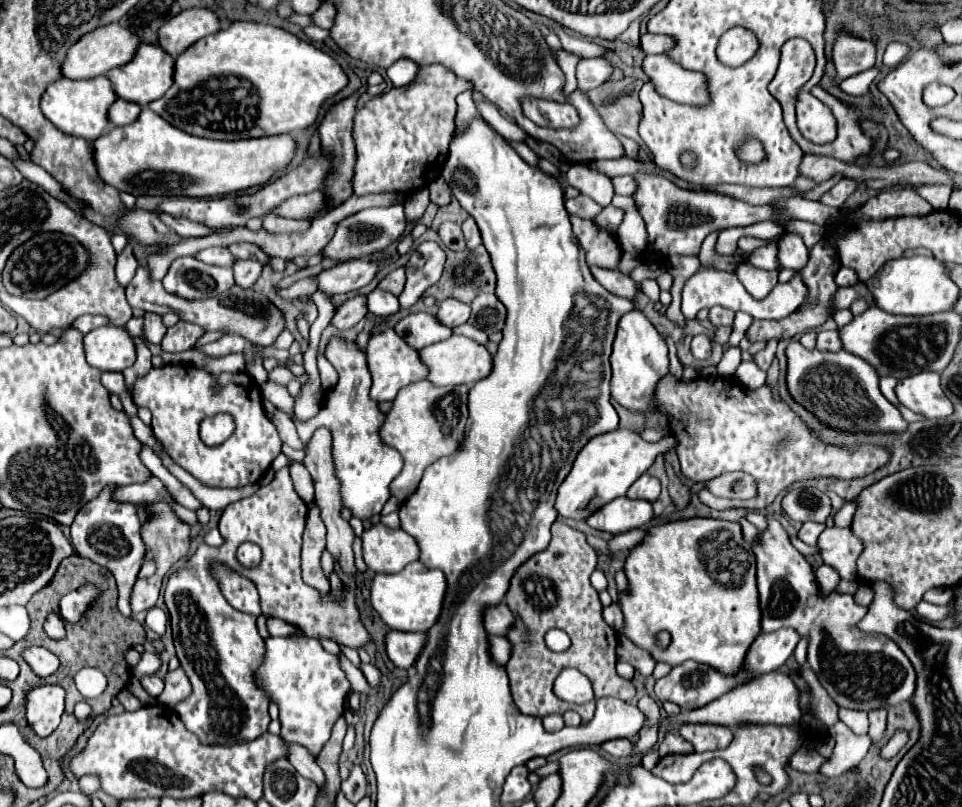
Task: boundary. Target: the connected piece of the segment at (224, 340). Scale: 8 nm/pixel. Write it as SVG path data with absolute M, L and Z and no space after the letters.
M224 335L219 340L206 344L199 350L212 357L223 357L230 353L243 352L248 342L239 335Z

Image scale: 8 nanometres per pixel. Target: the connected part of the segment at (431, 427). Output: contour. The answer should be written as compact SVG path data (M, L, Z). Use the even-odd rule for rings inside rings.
M428 380L412 382L410 386L404 386L396 400L392 410L386 416L386 422L380 430L382 440L396 448L404 458L404 468L398 474L398 478L390 484L392 496L398 498L398 502L404 502L410 498L410 494L418 488L418 482L426 470L436 458L452 454L462 438L464 438L464 426L468 418L468 406L466 406L466 394L468 386L454 386L454 388L438 388Z

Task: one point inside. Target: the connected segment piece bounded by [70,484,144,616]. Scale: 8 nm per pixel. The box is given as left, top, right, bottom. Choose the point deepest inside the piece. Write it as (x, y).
(107, 532)

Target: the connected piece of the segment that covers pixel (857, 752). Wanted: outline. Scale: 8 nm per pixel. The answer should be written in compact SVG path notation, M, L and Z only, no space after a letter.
M842 722L830 728L830 736L836 740L836 746L834 746L830 760L824 762L818 770L818 774L822 776L840 776L846 770L856 768L871 746L871 739L868 735L857 736L850 732Z

